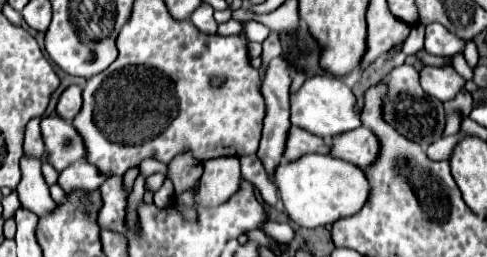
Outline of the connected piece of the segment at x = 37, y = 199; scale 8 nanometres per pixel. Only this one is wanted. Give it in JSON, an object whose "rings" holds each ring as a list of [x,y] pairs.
{"rings":[[[21,156],[21,182],[17,186],[17,194],[21,206],[35,212],[37,216],[47,216],[57,204],[49,196],[49,186],[41,174],[41,162],[33,156]]]}

